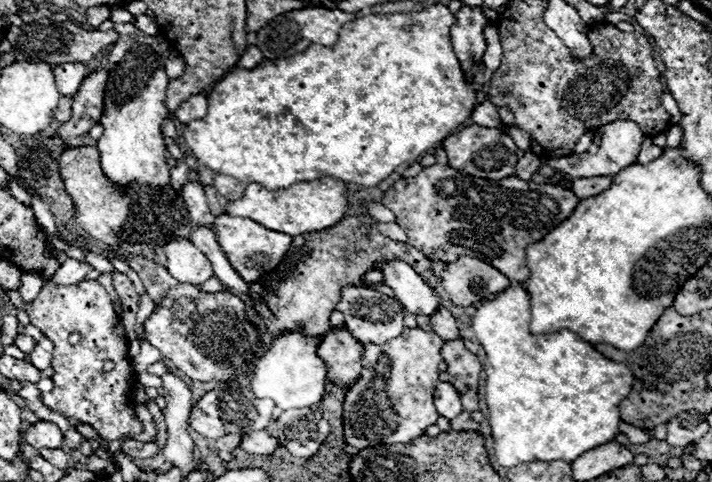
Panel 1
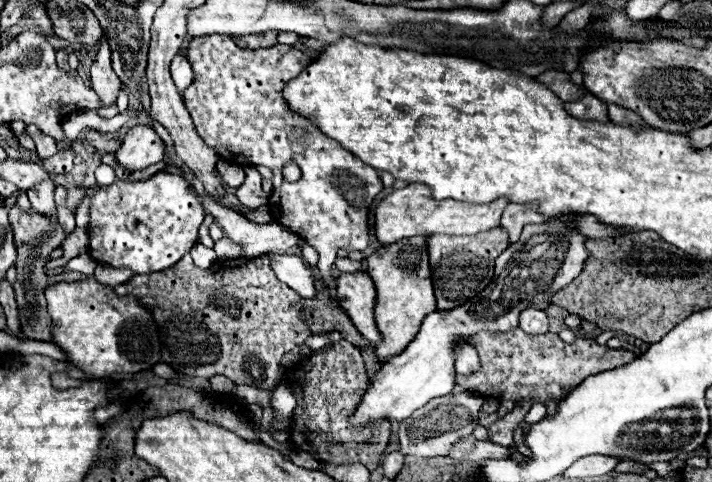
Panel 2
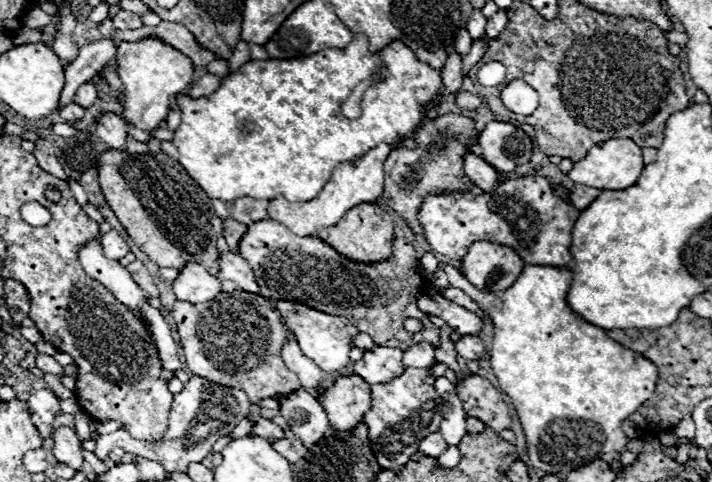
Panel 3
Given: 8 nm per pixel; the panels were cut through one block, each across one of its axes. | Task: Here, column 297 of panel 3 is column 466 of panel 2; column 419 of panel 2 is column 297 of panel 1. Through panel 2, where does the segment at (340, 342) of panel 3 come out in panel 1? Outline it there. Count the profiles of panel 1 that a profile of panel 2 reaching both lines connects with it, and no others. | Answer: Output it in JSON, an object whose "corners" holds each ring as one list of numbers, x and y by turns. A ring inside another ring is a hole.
{"corners":[[288,332,280,338,276,338,268,352,258,360,254,376,252,376,252,392,260,398,270,398,276,404,274,420,290,408,310,408,318,404,324,396,324,382,326,382,326,366,316,356,316,346,320,342,318,338,308,338,300,332]]}

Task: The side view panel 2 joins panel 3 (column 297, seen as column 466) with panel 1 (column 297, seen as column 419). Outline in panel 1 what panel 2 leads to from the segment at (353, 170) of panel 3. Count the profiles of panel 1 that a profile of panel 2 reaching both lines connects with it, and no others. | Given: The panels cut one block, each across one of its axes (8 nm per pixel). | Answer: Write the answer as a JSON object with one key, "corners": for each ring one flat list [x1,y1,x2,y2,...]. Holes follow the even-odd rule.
{"corners":[[332,178,312,180,308,184,294,184,290,188,280,188,276,192,266,190,262,184,248,184,246,194,240,200,228,202,226,214,250,218,274,232,298,236,306,232,320,232,340,222,344,218,346,202,348,202,348,196,346,196,344,182,332,180]]}

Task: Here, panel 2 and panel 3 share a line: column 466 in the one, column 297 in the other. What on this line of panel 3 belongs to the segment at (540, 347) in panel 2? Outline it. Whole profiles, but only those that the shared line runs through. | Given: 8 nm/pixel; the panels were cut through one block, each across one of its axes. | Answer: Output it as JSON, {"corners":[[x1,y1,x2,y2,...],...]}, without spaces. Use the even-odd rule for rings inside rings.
{"corners":[[242,290,220,292,216,300,196,306,178,300,170,314,176,322,190,372,216,384,240,388,254,404,262,398,276,398,300,388,300,378,282,362,282,346,290,330,272,300]]}

